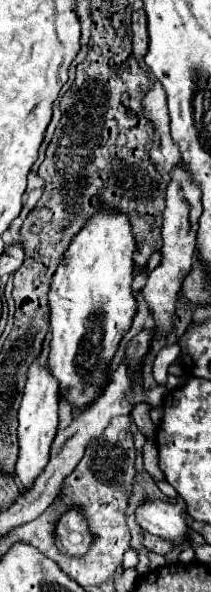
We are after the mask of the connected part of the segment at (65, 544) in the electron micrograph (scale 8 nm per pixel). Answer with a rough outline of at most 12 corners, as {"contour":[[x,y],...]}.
{"contour":[[79,507],[61,515],[55,545],[63,555],[83,557],[93,533]]}

